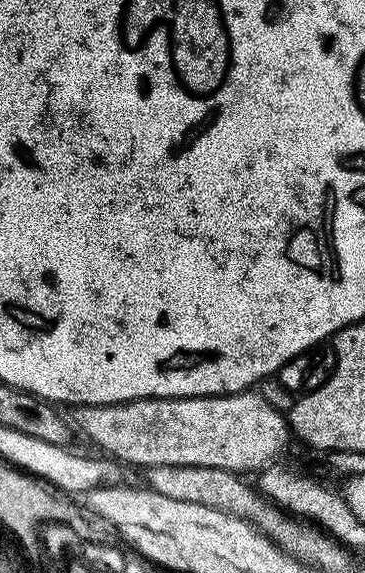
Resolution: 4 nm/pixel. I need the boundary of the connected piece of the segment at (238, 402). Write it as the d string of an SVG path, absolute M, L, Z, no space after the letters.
M252 388L237 394L211 394L209 398L139 398L137 402L115 402L113 406L78 406L71 412L71 421L79 433L81 430L94 445L101 446L105 455L134 468L201 466L248 476L251 470L259 472L273 465L294 438L280 407L269 404L263 393Z

